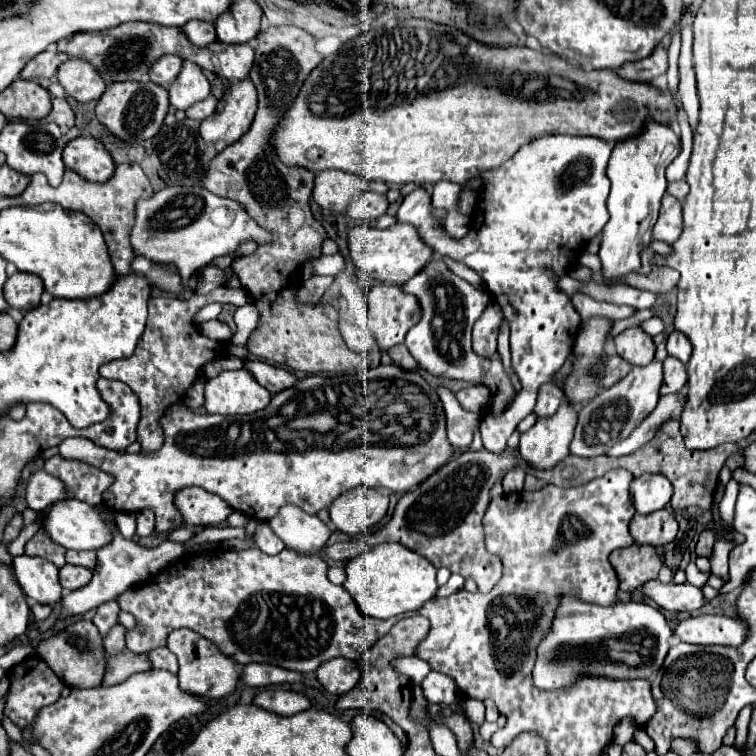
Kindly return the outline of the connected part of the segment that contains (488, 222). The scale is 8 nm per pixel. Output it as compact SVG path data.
M546 135L526 143L510 161L480 173L480 215L472 217L470 231L460 241L438 233L424 187L406 195L396 213L398 223L412 223L438 257L448 255L474 269L510 323L512 369L522 389L506 413L484 417L480 423L482 443L494 455L506 453L508 437L534 409L538 387L552 383L572 353L582 319L570 297L558 289L558 281L608 221L606 165L610 153L612 145L598 137Z

